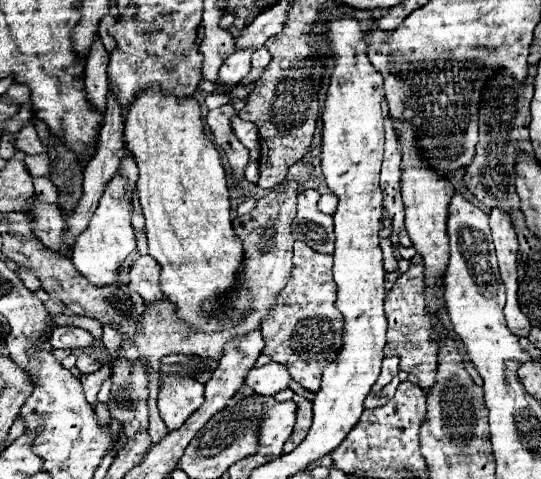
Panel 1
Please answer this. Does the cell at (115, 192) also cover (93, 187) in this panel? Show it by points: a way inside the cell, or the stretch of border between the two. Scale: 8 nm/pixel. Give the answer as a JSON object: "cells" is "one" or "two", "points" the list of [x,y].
{"cells":"two","points":[[70,246],[76,241],[76,236],[79,236],[88,227],[90,218],[92,218],[98,207],[109,179],[112,179],[119,173]]}

